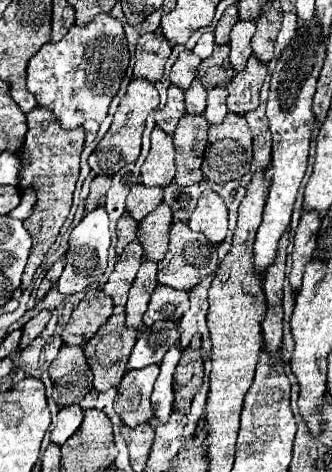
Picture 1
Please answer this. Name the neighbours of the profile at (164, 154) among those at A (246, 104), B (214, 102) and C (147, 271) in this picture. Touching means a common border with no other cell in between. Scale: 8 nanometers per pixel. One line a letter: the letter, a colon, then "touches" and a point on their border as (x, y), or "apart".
A: apart
B: apart
C: apart

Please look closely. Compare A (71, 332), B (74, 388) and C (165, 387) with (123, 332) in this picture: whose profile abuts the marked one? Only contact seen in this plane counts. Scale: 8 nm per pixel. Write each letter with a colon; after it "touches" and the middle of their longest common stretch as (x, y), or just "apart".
A: touches (97, 330)
B: touches (88, 368)
C: apart

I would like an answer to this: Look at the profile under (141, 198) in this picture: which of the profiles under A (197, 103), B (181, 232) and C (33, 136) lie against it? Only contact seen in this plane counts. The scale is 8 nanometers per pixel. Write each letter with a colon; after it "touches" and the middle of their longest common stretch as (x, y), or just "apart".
A: apart
B: apart
C: apart

